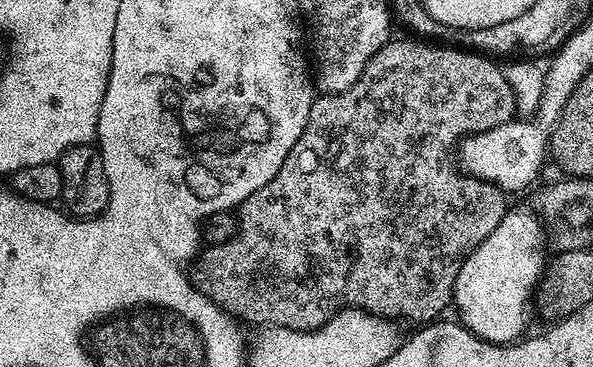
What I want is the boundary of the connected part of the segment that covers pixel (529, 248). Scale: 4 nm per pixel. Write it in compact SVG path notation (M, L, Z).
M509 207L502 222L498 222L498 226L494 226L494 230L490 230L486 239L468 255L466 262L462 262L462 270L458 270L458 278L452 291L454 312L456 308L457 314L460 315L457 316L459 323L469 328L479 340L488 340L491 344L514 344L529 331L528 319L534 316L532 291L539 280L541 283L546 272L544 236L546 240L546 229L531 207Z

